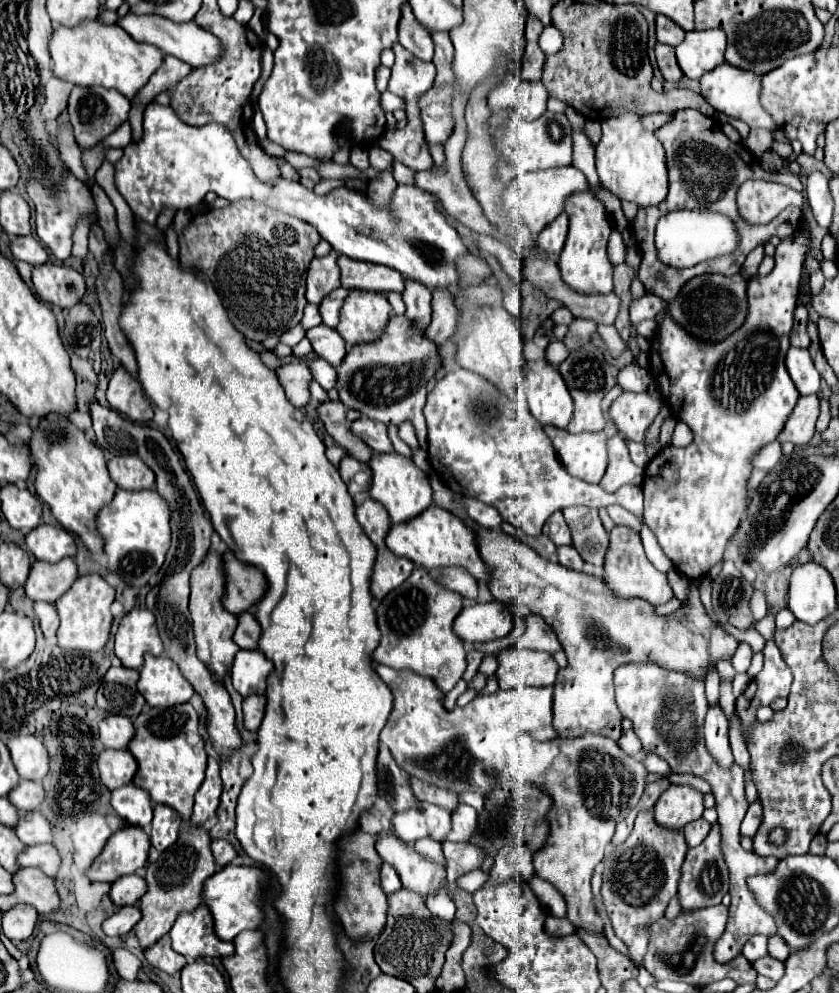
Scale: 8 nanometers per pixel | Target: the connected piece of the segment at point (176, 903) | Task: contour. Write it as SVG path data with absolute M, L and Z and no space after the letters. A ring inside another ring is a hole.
M207 743L205 749L207 749L207 755L209 755L207 777L205 777L203 785L199 787L199 791L195 793L193 815L189 819L189 825L185 825L181 829L181 835L175 841L175 845L169 847L155 863L147 865L147 877L145 877L145 881L147 881L147 893L139 901L143 917L135 925L135 933L139 937L141 949L145 949L145 959L149 961L149 965L155 967L155 969L161 969L161 971L165 971L169 975L179 973L187 965L187 959L171 949L171 939L165 933L171 929L171 925L173 925L173 921L177 919L179 913L183 913L183 911L191 913L191 911L197 909L197 905L201 901L203 881L207 877L211 877L217 871L217 867L221 869L221 867L229 865L237 857L237 853L231 847L231 843L227 843L227 841L213 841L211 843L207 831L203 829L203 825L209 819L215 817L215 811L219 807L219 795L221 795L219 757L217 757L217 753L213 749L209 749L209 743ZM209 845L211 845L211 849L209 849ZM211 851L213 851L213 855L211 855ZM215 863L217 863L217 867L215 867Z

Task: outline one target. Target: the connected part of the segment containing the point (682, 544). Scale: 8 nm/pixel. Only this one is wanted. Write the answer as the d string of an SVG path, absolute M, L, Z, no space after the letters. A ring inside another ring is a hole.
M797 231L793 237L787 237L779 243L775 251L775 269L765 277L749 279L749 321L737 331L737 335L729 337L721 345L713 345L713 349L701 349L701 345L693 345L669 317L659 325L657 337L651 345L651 367L653 377L663 391L663 399L667 401L667 385L669 379L669 405L673 415L679 421L685 421L693 431L693 443L675 449L661 449L653 461L647 465L645 473L645 513L643 521L655 533L663 553L673 561L675 569L689 579L697 579L709 573L709 569L721 561L723 549L727 541L733 537L741 517L745 517L745 493L747 479L751 475L751 455L777 439L777 433L783 429L787 417L791 415L799 393L787 373L785 355L789 345L789 335L793 327L793 311L797 307L799 281L805 255L809 251L809 233Z

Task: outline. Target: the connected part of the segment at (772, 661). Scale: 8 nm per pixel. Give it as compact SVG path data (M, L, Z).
M769 641L763 649L765 663L763 663L761 673L755 679L751 679L747 691L743 691L743 695L737 699L737 705L735 705L735 713L741 719L745 737L747 737L749 725L753 725L755 721L755 709L759 705L769 705L773 699L785 697L787 693L790 693L793 674L785 665L781 651L771 645L775 643Z

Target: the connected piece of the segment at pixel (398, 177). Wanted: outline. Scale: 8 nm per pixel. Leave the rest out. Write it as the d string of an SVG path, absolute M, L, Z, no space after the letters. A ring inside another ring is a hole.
M394 160L393 171L393 176L397 183L414 185L415 172L412 170L407 170L407 167L405 165Z

